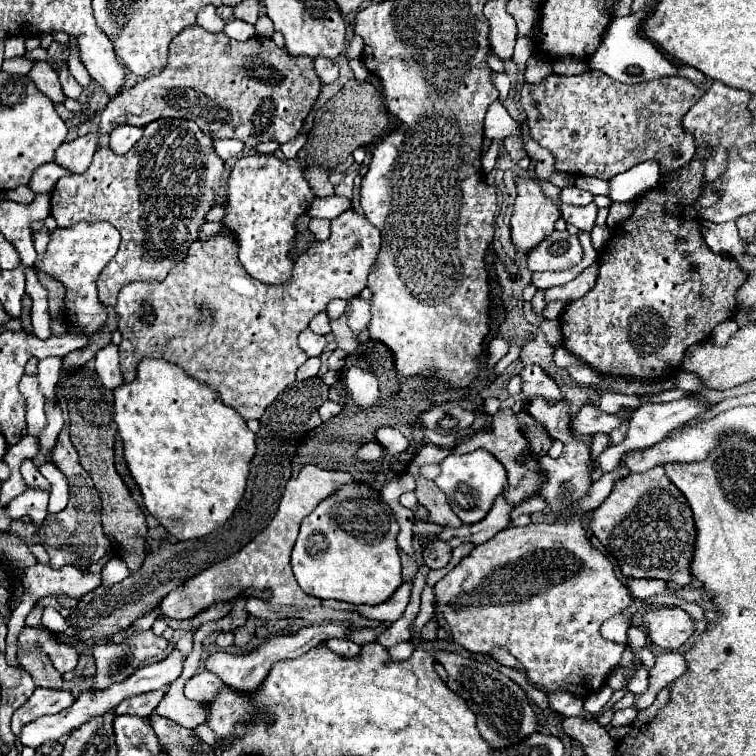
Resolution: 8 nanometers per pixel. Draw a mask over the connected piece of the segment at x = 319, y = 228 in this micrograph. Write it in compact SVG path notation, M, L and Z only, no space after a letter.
M311 218L309 230L315 234L315 240L325 240L330 235L330 220Z

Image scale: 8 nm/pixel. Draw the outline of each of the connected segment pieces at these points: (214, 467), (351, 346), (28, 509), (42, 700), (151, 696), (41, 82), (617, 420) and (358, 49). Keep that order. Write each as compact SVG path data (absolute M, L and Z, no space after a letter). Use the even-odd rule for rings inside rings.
M143 360L137 378L115 390L113 418L125 446L127 466L141 488L145 508L169 534L179 540L201 538L227 522L247 486L249 462L255 456L255 434L235 410L223 406L215 390L187 376L183 368L167 360Z
M343 314L339 320L331 320L331 328L333 328L333 334L335 334L335 342L337 342L337 348L345 350L347 354L353 354L357 352L357 338L355 334L351 332L351 328L347 326L347 314Z
M27 488L21 496L17 496L17 498L9 504L9 512L7 512L7 514L9 514L13 520L23 518L23 516L29 516L29 520L33 522L33 526L35 526L33 544L41 544L41 540L39 540L39 530L41 530L41 524L43 524L43 520L45 520L45 516L47 516L47 498L49 498L47 492Z
M47 690L47 692L35 692L31 700L25 704L25 708L17 708L11 716L11 730L17 736L21 726L27 722L45 716L45 714L59 714L61 710L69 708L73 702L71 692L65 690Z
M169 686L161 688L161 690L153 690L153 692L145 692L145 694L139 694L139 696L131 696L131 698L125 698L117 708L117 716L119 714L135 714L135 716L143 716L147 718L155 708L157 704L161 702L161 698L169 692Z
M37 62L27 76L35 82L35 86L37 86L53 104L63 104L63 102L65 102L65 96L63 96L63 92L61 92L61 84L59 84L59 76L57 76L57 72L55 72L47 62Z
M593 404L583 406L579 410L579 414L577 414L577 418L573 420L573 428L575 428L575 432L579 436L593 436L597 432L609 434L611 430L619 428L621 424L623 424L623 416L619 416L619 414L605 414Z
M355 35L346 51L348 60L361 57L364 48L364 41L359 35Z

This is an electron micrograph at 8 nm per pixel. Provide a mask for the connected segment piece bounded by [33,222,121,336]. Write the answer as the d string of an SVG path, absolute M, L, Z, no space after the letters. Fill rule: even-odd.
M77 222L69 228L55 228L49 236L47 250L37 256L35 272L45 272L65 288L63 322L73 324L79 332L97 334L107 322L107 310L99 302L95 280L107 262L117 254L121 244L119 232L107 222Z

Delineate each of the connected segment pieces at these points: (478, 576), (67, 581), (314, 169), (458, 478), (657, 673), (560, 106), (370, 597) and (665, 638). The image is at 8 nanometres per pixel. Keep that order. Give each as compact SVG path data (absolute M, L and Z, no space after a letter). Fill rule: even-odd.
M619 464L613 472L603 474L591 492L579 500L571 520L557 520L553 524L529 524L523 528L507 528L499 536L493 536L465 556L445 578L435 584L437 612L453 632L453 640L469 652L487 654L491 648L503 646L527 668L529 678L545 688L567 690L579 698L587 698L597 692L609 672L619 664L621 654L628 643L609 642L601 636L601 624L619 614L633 600L627 586L613 572L613 564L599 550L591 546L581 526L583 512L595 510L611 492L619 478L629 474L625 464Z
M35 564L35 566L31 566L31 568L27 568L27 570L23 572L23 578L21 578L23 598L21 598L21 602L13 608L11 618L9 618L9 622L7 622L7 626L9 626L5 650L7 664L15 668L21 668L16 659L17 634L19 634L21 628L25 626L25 618L27 618L27 614L33 610L33 606L35 606L35 602L37 602L39 598L43 598L45 594L51 594L49 590L53 590L53 596L59 596L59 594L63 592L63 594L67 594L67 596L79 598L79 596L83 596L83 594L95 590L97 586L101 586L101 582L103 582L103 576L101 576L101 574L79 574L79 570L75 570L73 566L63 566L61 570L53 570L53 568L47 566L47 564Z
M339 74L333 84L322 85L313 107L313 109L319 110L315 112L313 122L311 122L309 140L307 140L307 146L303 148L303 154L307 154L307 156L303 160L307 162L305 174L307 174L307 182L311 182L315 196L333 196L335 190L333 190L333 184L329 182L329 172L337 164L345 162L355 148L371 144L383 132L393 128L393 122L387 114L383 98L375 90L375 86L371 86L369 82L355 80L355 78L347 81L342 79ZM343 81L349 82L343 86Z
M475 450L469 454L451 454L441 462L441 474L435 478L435 484L445 492L447 502L453 512L463 520L463 524L475 524L487 516L493 506L493 500L507 486L505 468L487 452Z
M663 652L657 656L655 666L649 672L649 686L643 694L635 694L635 710L649 708L657 694L685 672L685 656L681 652Z
M587 70L577 76L551 74L539 84L521 86L521 106L527 114L529 134L535 142L555 154L555 168L559 172L575 176L595 176L601 180L611 180L615 174L633 168L635 164L655 160L659 172L671 172L687 164L695 154L695 142L689 132L685 132L681 120L683 114L711 88L711 78L703 84L693 84L683 76L665 76L639 84L623 84L607 78L599 70Z
M351 482L347 486L339 486L331 496L319 502L315 510L303 520L299 538L295 542L291 554L291 568L299 582L299 586L315 598L333 598L351 604L381 604L385 602L401 584L401 558L397 552L397 534L399 524L389 508L389 504L381 498L381 492L369 488L361 482Z
M649 608L643 616L649 640L665 650L679 650L693 634L693 620L683 608Z

